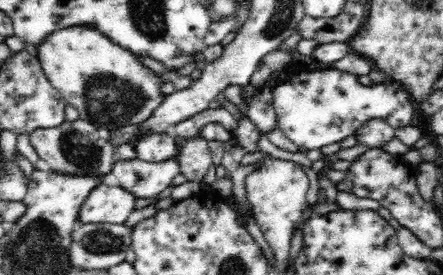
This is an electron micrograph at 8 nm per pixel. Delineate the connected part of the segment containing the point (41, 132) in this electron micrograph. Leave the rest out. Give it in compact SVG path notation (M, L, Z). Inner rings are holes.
M78 118L65 122L63 128L38 128L29 133L29 140L40 158L47 161L51 171L66 175L86 175L108 178L112 171L114 148L110 140L110 131L98 129L92 123Z

